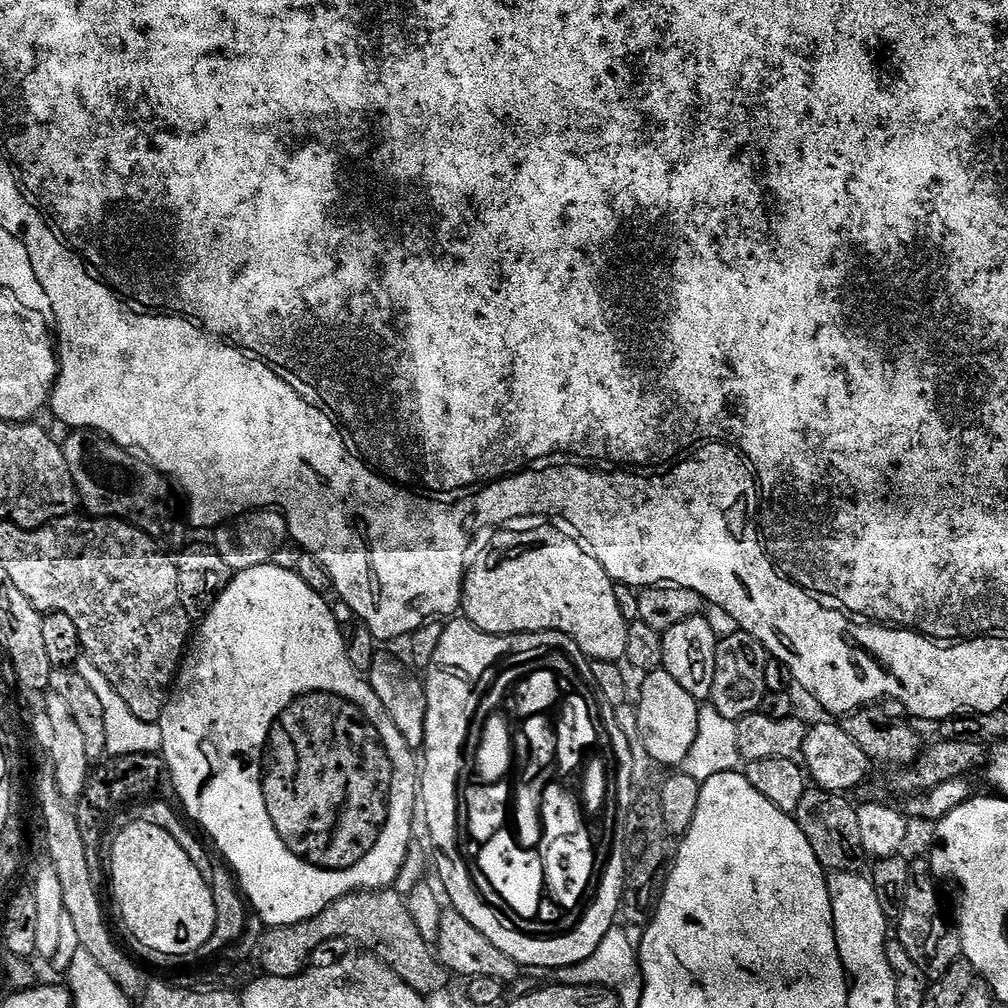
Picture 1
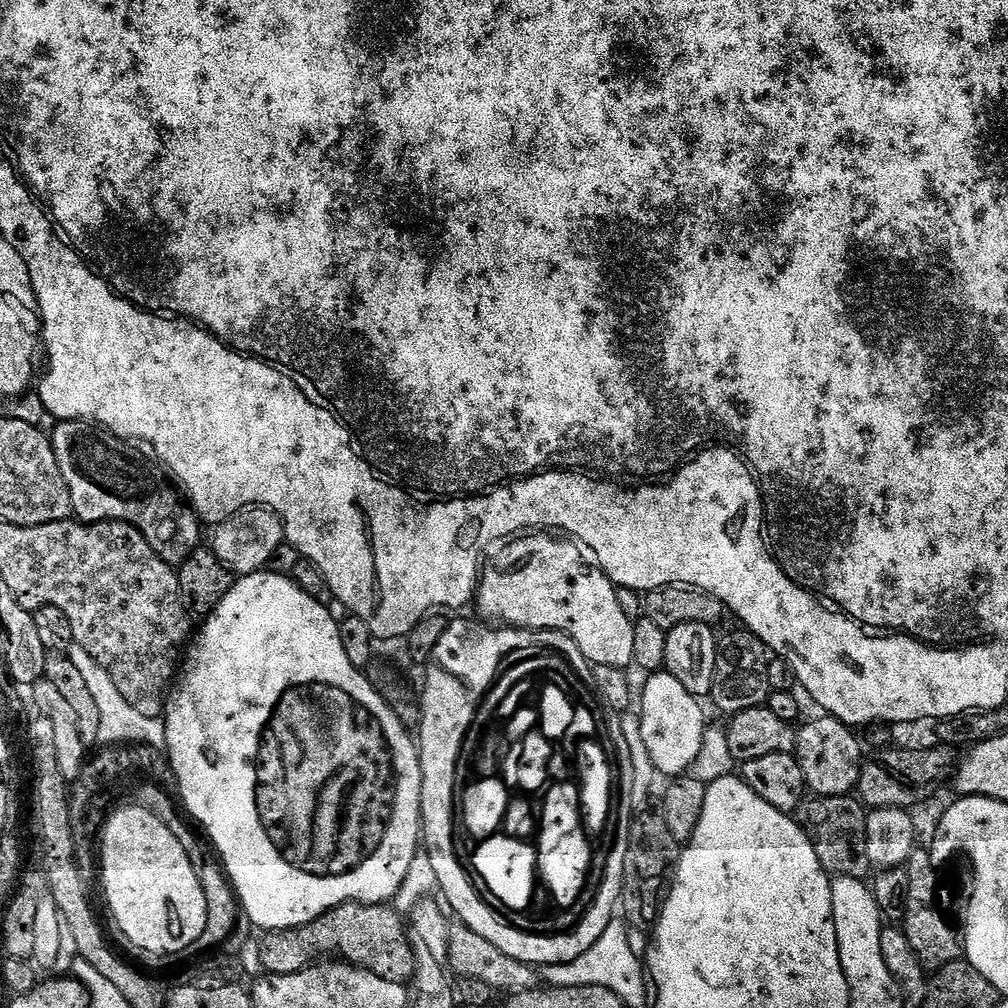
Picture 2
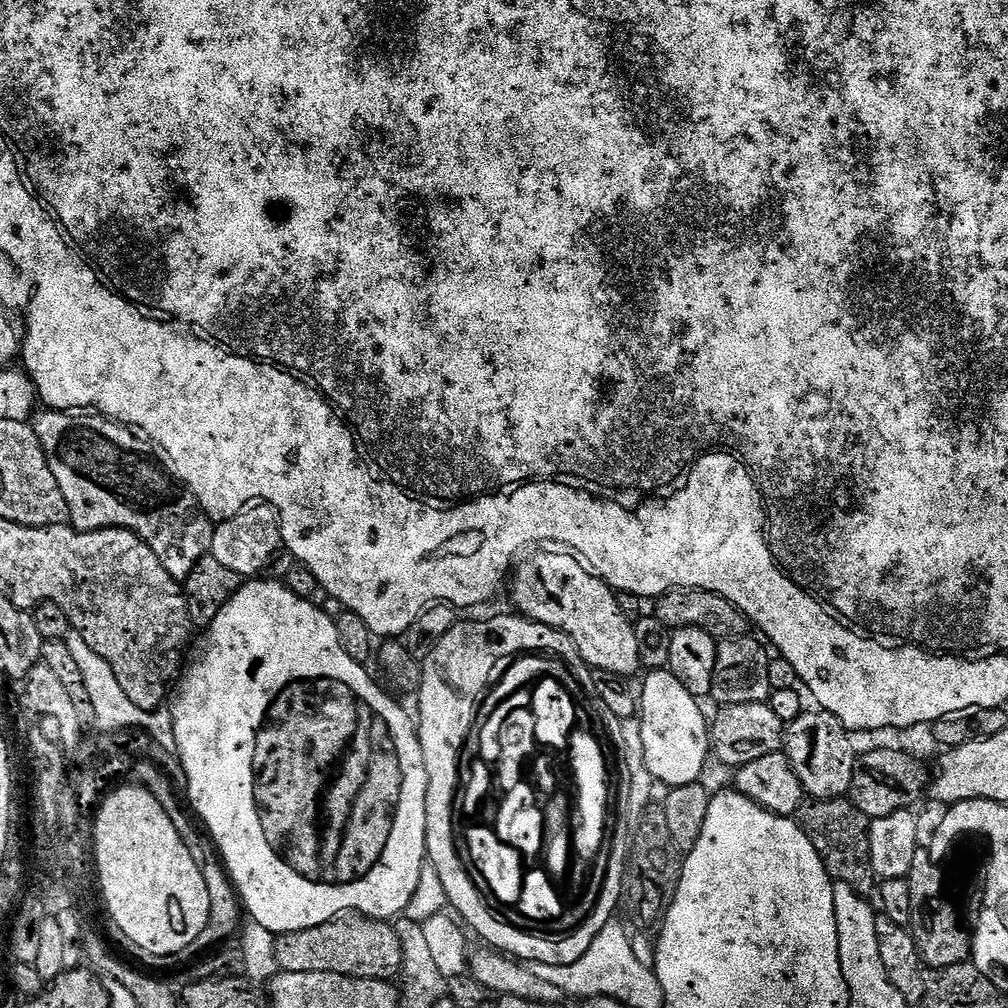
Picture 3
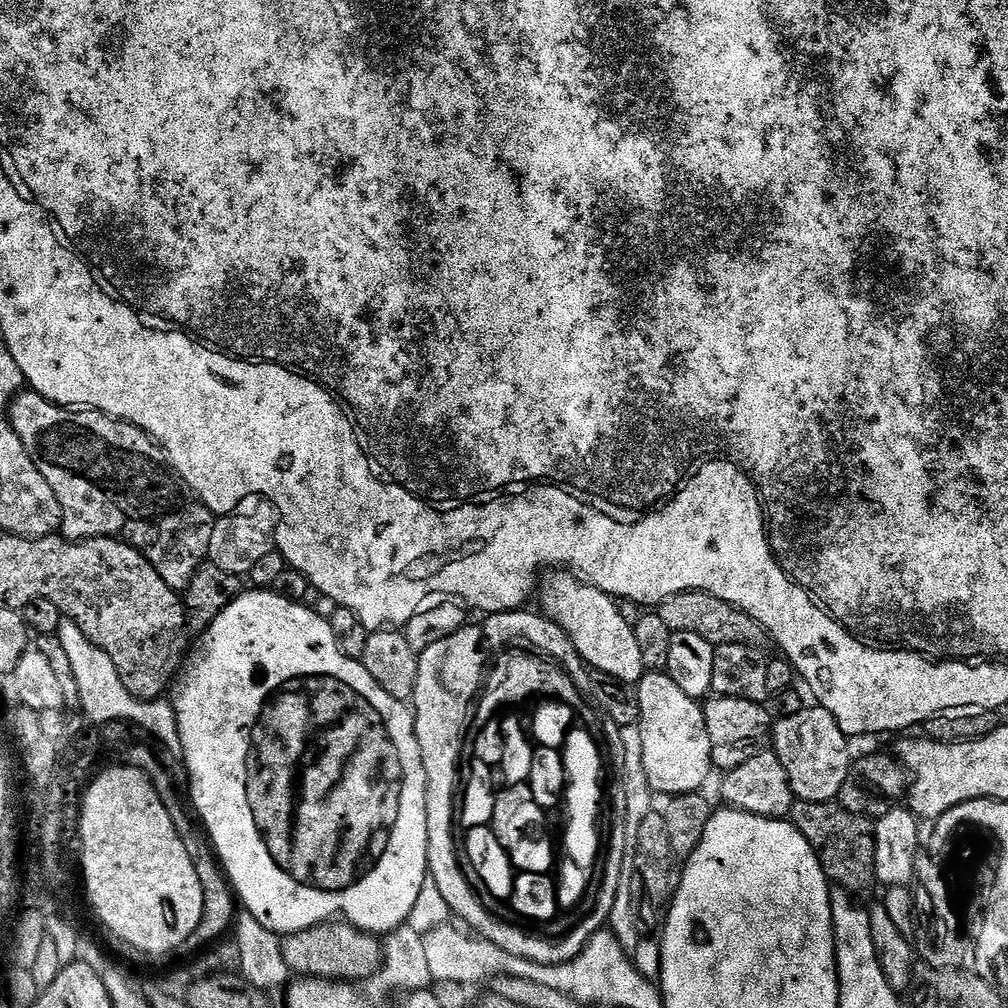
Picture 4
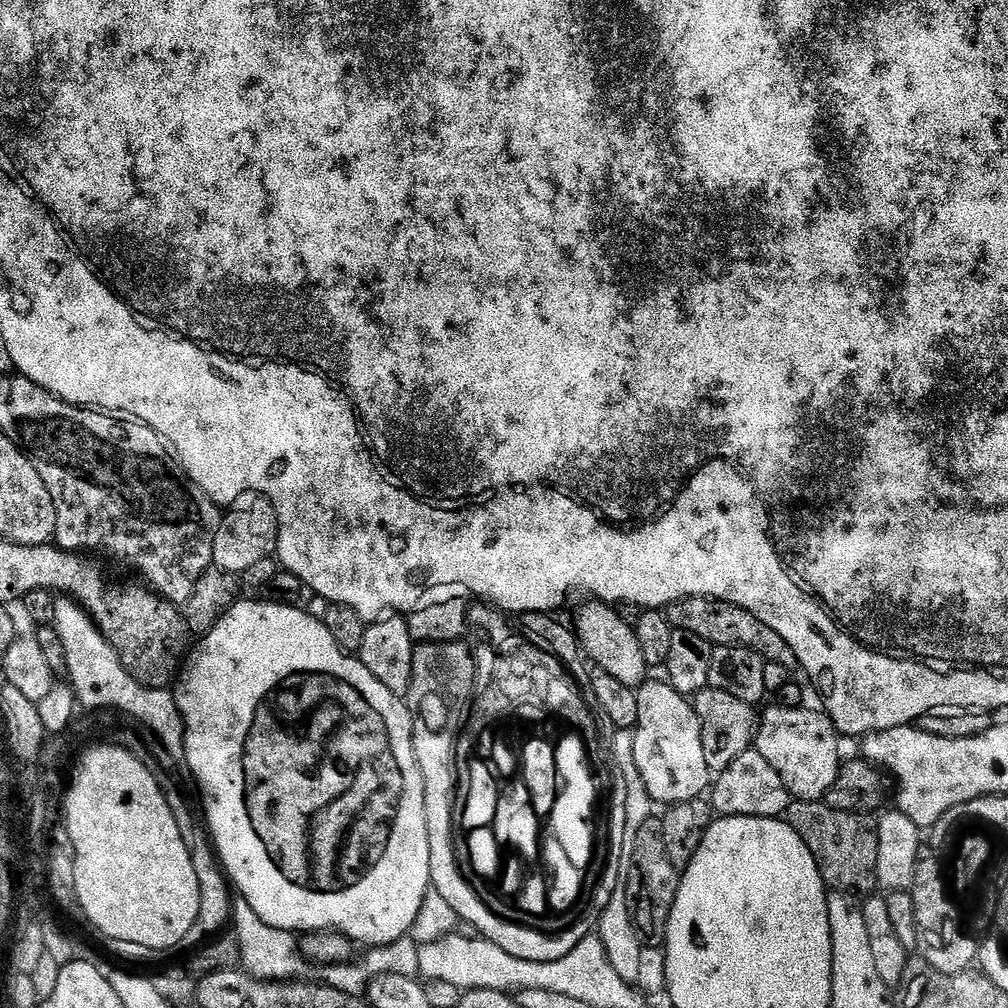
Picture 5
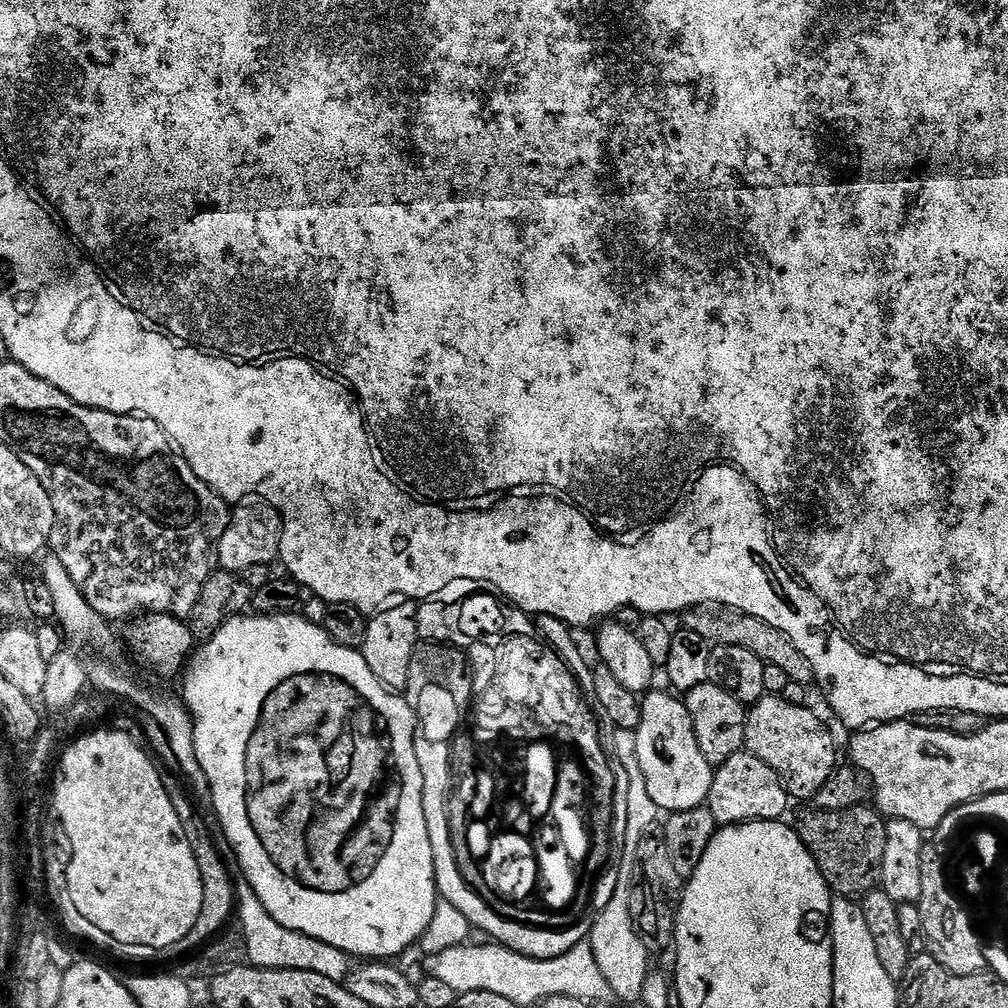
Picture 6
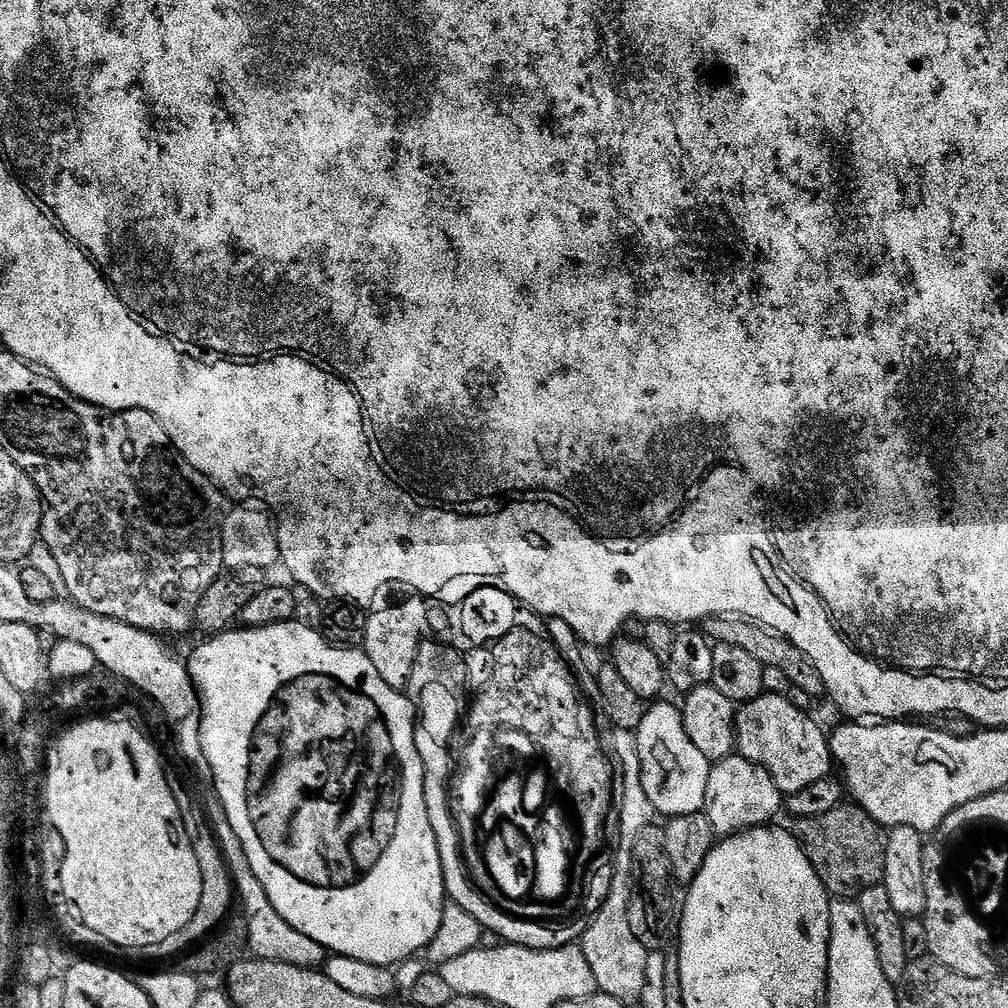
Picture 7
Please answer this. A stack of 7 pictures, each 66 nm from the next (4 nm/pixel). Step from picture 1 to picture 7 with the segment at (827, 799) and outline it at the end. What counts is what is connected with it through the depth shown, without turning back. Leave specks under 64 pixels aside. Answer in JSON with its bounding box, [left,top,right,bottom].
[794,802,888,900]

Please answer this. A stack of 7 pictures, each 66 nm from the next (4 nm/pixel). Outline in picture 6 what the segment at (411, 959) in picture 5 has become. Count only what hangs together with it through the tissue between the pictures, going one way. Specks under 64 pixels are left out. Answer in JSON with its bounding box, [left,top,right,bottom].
[235,880,352,983]

